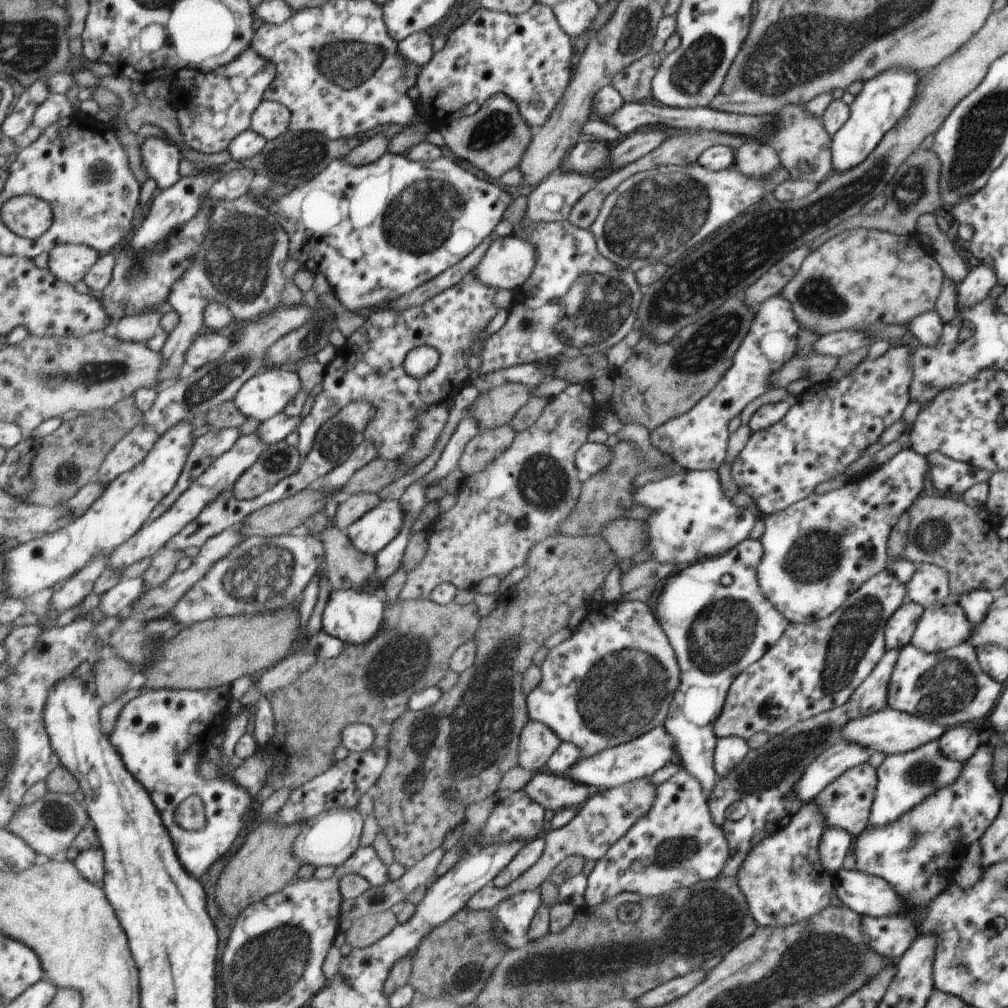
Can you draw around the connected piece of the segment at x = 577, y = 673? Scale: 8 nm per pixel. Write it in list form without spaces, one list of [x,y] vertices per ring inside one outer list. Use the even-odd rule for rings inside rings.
[[[639,601],[615,602],[609,604],[598,604],[595,609],[587,610],[586,617],[571,632],[567,640],[561,642],[548,650],[547,656],[541,665],[542,679],[540,683],[528,694],[528,712],[531,721],[546,724],[560,741],[570,742],[577,746],[581,757],[591,757],[602,750],[610,749],[620,743],[626,743],[659,726],[665,718],[665,712],[669,712],[669,703],[672,701],[679,681],[679,670],[677,658],[672,650],[669,639],[663,632],[662,627],[656,621],[652,605]]]

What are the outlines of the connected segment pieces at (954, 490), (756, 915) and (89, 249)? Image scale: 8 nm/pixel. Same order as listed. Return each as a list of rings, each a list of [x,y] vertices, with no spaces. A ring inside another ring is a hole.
[[[942,452],[924,455],[929,460],[931,485],[937,492],[961,498],[962,494],[977,483],[988,483],[991,474],[974,469],[968,464],[953,460]]]
[[[809,799],[781,830],[766,836],[746,854],[736,874],[738,889],[747,901],[750,917],[756,925],[789,926],[817,914],[829,904],[834,875],[822,867],[818,844],[824,829],[824,814]]]
[[[63,245],[50,252],[50,269],[61,282],[77,284],[97,264],[101,253],[91,245]]]

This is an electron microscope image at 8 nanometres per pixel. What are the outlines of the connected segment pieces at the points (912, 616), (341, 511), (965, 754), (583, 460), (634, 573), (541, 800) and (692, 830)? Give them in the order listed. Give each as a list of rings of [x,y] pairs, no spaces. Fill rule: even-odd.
[[[909,600],[903,602],[885,624],[885,648],[899,650],[909,644],[921,618],[922,606]]]
[[[364,492],[347,497],[338,506],[334,520],[335,526],[347,531],[347,528],[355,524],[360,518],[363,518],[381,501],[381,498],[372,492]]]
[[[967,726],[948,728],[936,741],[942,754],[958,763],[965,763],[980,744],[979,734]]]
[[[586,442],[574,456],[574,465],[578,467],[579,478],[589,480],[595,473],[604,469],[614,457],[614,452],[604,443]]]
[[[649,560],[644,563],[635,563],[626,573],[621,573],[619,578],[623,593],[631,592],[640,586],[655,585],[663,581],[676,570],[669,563],[658,563]]]
[[[545,772],[534,774],[521,790],[550,814],[557,809],[579,807],[593,791],[587,785]]]
[[[685,769],[673,774],[656,786],[654,801],[644,817],[641,817],[617,842],[614,842],[586,876],[584,907],[591,909],[602,900],[621,892],[635,892],[642,897],[656,897],[670,890],[689,888],[701,881],[719,876],[725,859],[729,856],[723,831],[713,824],[705,794],[694,775]]]

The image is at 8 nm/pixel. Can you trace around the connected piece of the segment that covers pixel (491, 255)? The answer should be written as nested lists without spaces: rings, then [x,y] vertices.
[[[513,234],[496,240],[473,273],[482,283],[511,291],[531,278],[537,261],[536,246]]]

